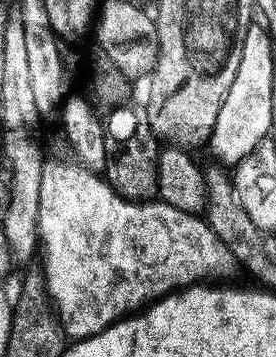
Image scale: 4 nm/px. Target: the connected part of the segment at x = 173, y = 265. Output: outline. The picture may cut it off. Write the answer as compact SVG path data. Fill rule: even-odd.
M88 170L83 175L78 175L78 177L58 177L58 181L56 181L56 177L42 175L40 181L38 238L41 246L46 246L46 280L44 280L44 286L53 306L56 308L56 314L61 322L63 332L74 341L91 339L93 335L100 335L103 331L107 331L112 324L118 322L119 319L129 316L131 313L137 312L139 309L145 308L147 305L179 289L192 288L201 284L203 281L209 280L206 279L209 275L224 275L226 267L230 267L230 261L234 258L232 252L226 255L226 252L229 251L228 245L224 245L224 241L220 241L220 237L216 237L216 233L211 229L205 218L194 213L181 211L174 208L172 204L163 201L132 203L122 199L119 203L116 203L110 197L112 192L114 190L110 188L110 184L106 182L105 178L99 177Z

